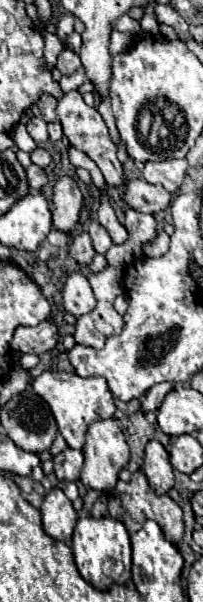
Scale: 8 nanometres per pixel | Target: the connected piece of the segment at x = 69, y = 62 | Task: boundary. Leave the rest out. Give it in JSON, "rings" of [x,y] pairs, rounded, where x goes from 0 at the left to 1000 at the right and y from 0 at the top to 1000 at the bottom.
{"rings":[[[315,80],[305,90],[286,93],[286,110],[276,110],[276,113],[296,116],[305,126],[345,126],[345,123],[365,123],[365,120],[394,113],[394,96],[384,96],[384,90],[365,90],[355,83]]]}

